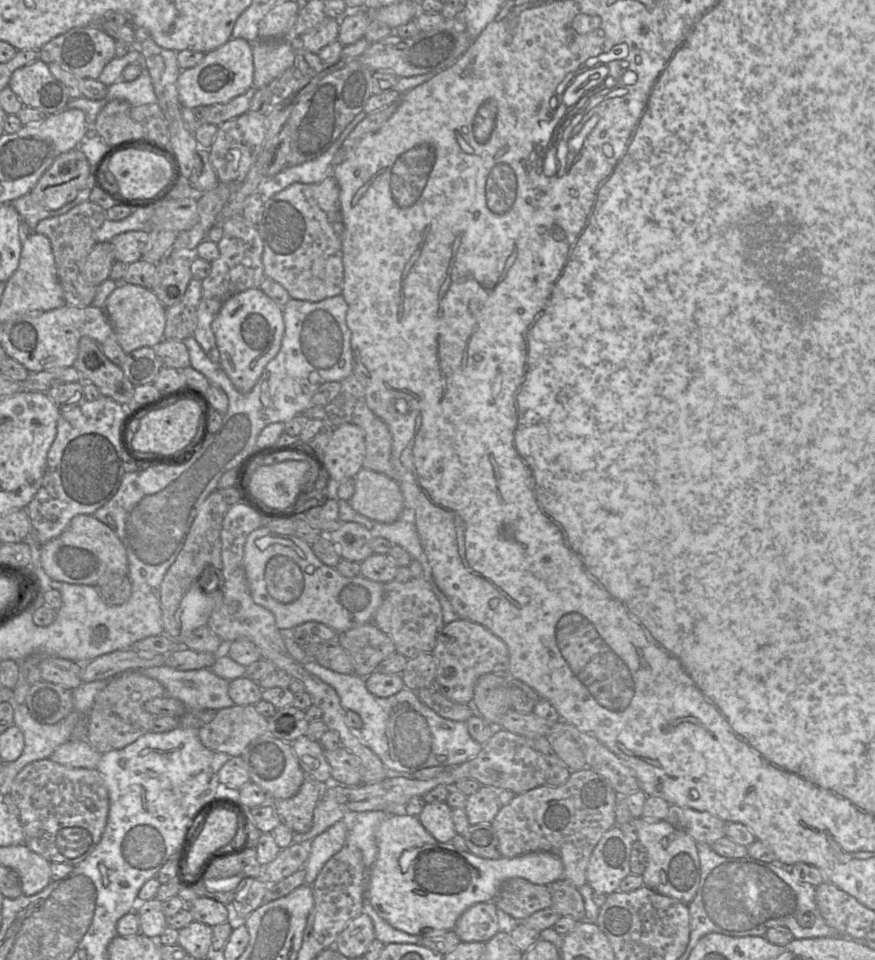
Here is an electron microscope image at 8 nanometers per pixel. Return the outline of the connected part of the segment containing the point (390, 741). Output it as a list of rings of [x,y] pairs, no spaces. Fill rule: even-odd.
[[[317,661],[302,665],[307,671],[335,689],[346,711],[352,710],[360,715],[363,726],[355,732],[357,732],[362,743],[381,759],[390,772],[412,774],[432,766],[455,766],[476,757],[482,749],[483,745],[474,740],[469,734],[466,722],[443,718],[421,702],[416,691],[404,687],[392,696],[377,697],[367,689],[364,677],[332,671],[321,666]]]

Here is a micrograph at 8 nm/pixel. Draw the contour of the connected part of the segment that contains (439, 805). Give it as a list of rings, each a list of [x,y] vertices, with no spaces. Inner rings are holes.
[[[446,801],[426,803],[418,817],[424,828],[440,842],[451,842],[457,834],[452,808]]]

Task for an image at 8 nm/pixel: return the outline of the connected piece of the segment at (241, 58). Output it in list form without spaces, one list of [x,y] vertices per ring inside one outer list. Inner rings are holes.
[[[242,38],[229,39],[217,49],[205,53],[204,59],[198,65],[181,70],[177,79],[180,104],[193,109],[197,106],[227,103],[253,86],[253,76],[252,45]]]

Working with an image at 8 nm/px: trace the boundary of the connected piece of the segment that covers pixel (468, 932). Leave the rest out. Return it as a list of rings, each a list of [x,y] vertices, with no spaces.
[[[494,902],[472,905],[459,917],[453,930],[461,942],[486,943],[499,932],[497,906]]]

